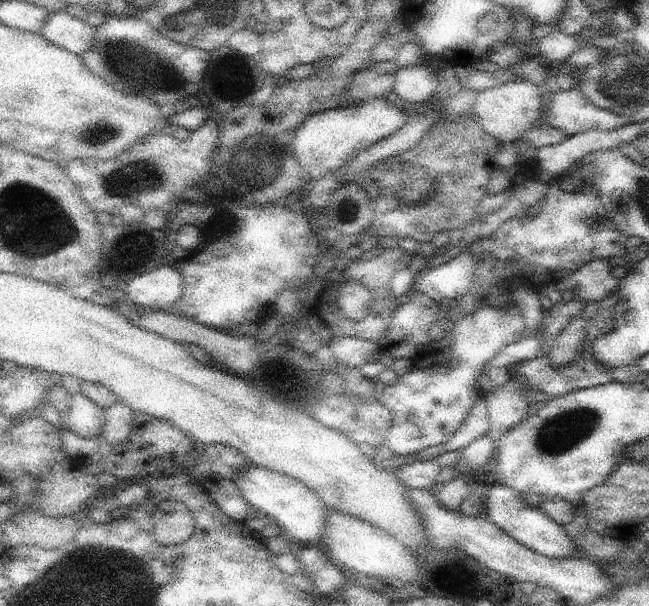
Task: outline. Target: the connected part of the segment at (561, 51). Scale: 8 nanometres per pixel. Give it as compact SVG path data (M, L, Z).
M554 29L548 36L539 40L539 58L544 62L564 62L577 49L584 47L588 40L584 37L574 37L566 32Z

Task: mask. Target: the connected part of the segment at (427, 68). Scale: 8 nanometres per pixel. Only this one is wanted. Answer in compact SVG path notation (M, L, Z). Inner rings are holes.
M428 63L399 68L394 74L393 92L413 106L432 99L438 86L437 70Z

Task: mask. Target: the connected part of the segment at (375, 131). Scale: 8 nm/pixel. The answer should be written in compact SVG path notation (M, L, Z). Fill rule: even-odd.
M387 97L367 99L357 105L347 105L318 112L310 116L296 132L294 156L311 179L321 179L328 172L338 172L348 160L356 158L362 150L368 150L381 141L389 141L406 124L406 112L392 104Z

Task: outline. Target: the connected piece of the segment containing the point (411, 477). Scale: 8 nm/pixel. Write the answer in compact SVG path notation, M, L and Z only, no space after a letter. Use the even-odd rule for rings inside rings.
M414 459L395 469L394 472L408 488L436 491L440 487L438 476L440 476L442 468L435 459L426 462Z

